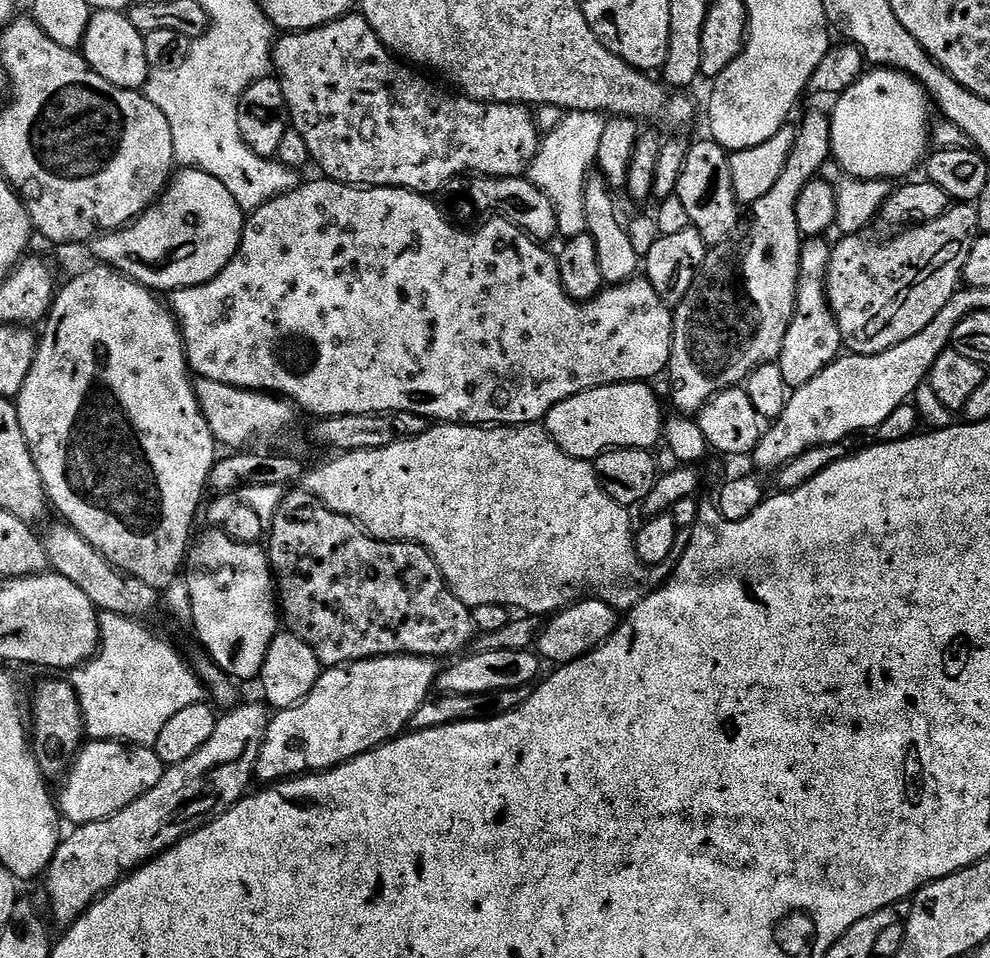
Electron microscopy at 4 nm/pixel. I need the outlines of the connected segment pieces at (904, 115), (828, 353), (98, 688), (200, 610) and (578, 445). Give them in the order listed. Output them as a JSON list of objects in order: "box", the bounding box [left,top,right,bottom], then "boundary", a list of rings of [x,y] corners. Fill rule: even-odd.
[{"box":[830,67,930,181],"boundary":[[[873,67],[871,70],[865,71],[858,82],[854,82],[854,86],[850,86],[850,90],[840,93],[835,97],[836,104],[830,111],[830,119],[832,121],[832,155],[831,159],[840,164],[841,170],[845,177],[852,177],[856,180],[887,180],[895,181],[895,176],[904,176],[900,178],[908,178],[916,167],[921,167],[922,161],[925,159],[926,153],[930,148],[930,119],[928,120],[928,104],[930,108],[930,97],[924,91],[918,81],[912,76],[908,76],[905,72],[898,72],[894,68],[878,68]]]},{"box":[779,238,844,389],"boundary":[[[808,238],[800,245],[800,277],[796,291],[796,309],[786,338],[782,342],[779,366],[782,378],[786,378],[789,389],[806,386],[810,378],[818,378],[826,366],[839,360],[844,348],[844,339],[838,330],[832,304],[828,301],[828,267],[832,258],[833,245],[824,238]]]},{"box":[70,612,206,746],"boundary":[[[100,612],[100,646],[96,649],[95,656],[86,664],[80,665],[78,668],[71,669],[70,683],[72,689],[78,694],[78,702],[82,710],[82,718],[84,719],[84,731],[92,740],[118,740],[130,744],[142,744],[145,746],[155,745],[158,734],[162,734],[166,722],[170,722],[170,718],[174,718],[174,714],[186,710],[186,706],[194,706],[201,703],[205,699],[206,689],[204,683],[200,681],[200,677],[196,675],[196,669],[191,663],[184,661],[184,656],[171,644],[168,640],[163,640],[156,632],[151,632],[147,628],[147,623],[139,620],[131,620],[125,616],[118,614],[110,614],[109,612]]]},{"box":[186,530,278,682],"boundary":[[[223,530],[212,531],[216,532],[204,532],[201,536],[199,533],[186,557],[186,583],[192,603],[190,623],[196,627],[201,646],[208,651],[205,652],[207,659],[237,682],[255,681],[266,662],[266,650],[270,650],[270,642],[278,631],[278,592],[274,587],[272,564],[260,544],[234,542]]]},{"box":[546,382,666,462],"boundary":[[[633,382],[588,388],[548,411],[546,431],[563,452],[589,462],[610,448],[655,449],[664,434],[666,412],[660,409],[660,400],[652,387],[648,382]]]}]

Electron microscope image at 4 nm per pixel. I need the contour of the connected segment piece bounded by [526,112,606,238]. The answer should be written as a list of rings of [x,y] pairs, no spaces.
[[[569,112],[557,126],[556,132],[543,137],[540,148],[526,173],[527,179],[550,200],[558,226],[557,233],[567,238],[587,232],[584,209],[584,187],[593,171],[598,146],[602,142],[605,117],[599,112]]]

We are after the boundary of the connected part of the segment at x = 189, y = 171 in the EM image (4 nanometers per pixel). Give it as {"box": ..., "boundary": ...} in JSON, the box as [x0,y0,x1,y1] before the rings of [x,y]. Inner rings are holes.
{"box":[91,168,246,290],"boundary":[[[185,168],[177,171],[169,180],[167,188],[160,197],[148,207],[142,215],[131,224],[117,228],[115,232],[101,234],[91,241],[92,252],[101,265],[113,268],[114,271],[129,276],[145,288],[175,290],[189,288],[199,284],[209,284],[234,258],[242,242],[246,213],[234,202],[234,194],[210,174],[197,168]]]}

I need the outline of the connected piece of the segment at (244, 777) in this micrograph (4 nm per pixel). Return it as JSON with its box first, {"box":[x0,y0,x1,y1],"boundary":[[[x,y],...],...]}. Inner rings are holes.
{"box":[46,702,270,926],"boundary":[[[241,702],[235,708],[227,709],[217,719],[210,742],[194,750],[194,754],[190,754],[190,758],[186,758],[181,764],[165,767],[162,782],[158,782],[154,790],[130,802],[126,810],[118,810],[118,814],[102,818],[102,822],[90,822],[73,827],[72,833],[69,836],[67,833],[61,839],[46,873],[48,900],[52,903],[51,915],[54,920],[56,915],[56,920],[61,926],[73,924],[92,903],[109,892],[119,880],[144,867],[149,860],[153,860],[168,848],[174,847],[184,836],[196,832],[199,828],[205,828],[210,821],[217,820],[223,812],[230,810],[239,800],[244,799],[249,791],[248,783],[253,783],[256,775],[258,754],[262,750],[262,742],[266,738],[270,719],[269,709],[263,703],[260,704]]]}

